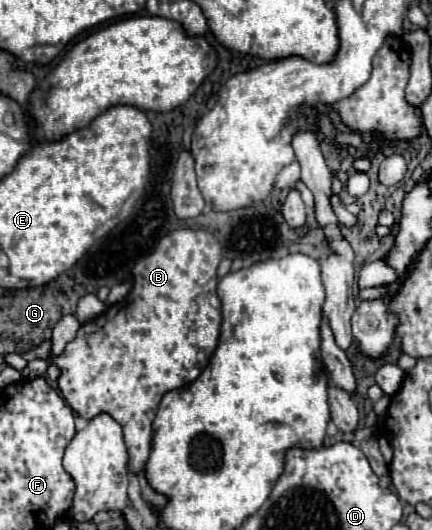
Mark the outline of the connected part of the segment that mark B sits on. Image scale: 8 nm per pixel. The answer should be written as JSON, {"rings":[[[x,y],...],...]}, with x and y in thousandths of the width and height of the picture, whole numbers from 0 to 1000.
{"rings":[[[424,430],[424,434],[400,434],[391,438],[387,445],[377,445],[377,453],[363,460],[363,468],[336,483],[331,491],[322,491],[308,509],[303,509],[303,525],[308,525],[308,543],[299,551],[299,558],[289,562],[289,570],[275,577],[262,574],[252,577],[234,596],[225,596],[220,604],[192,611],[174,634],[169,645],[155,649],[155,657],[146,660],[141,672],[123,675],[118,687],[132,687],[141,694],[141,709],[137,709],[137,736],[146,743],[146,751],[155,755],[155,762],[183,781],[192,785],[197,792],[211,792],[211,785],[225,785],[229,777],[248,777],[257,781],[280,804],[285,804],[285,819],[289,819],[289,838],[294,838],[294,849],[299,849],[299,875],[308,883],[308,891],[322,898],[322,909],[326,909],[326,928],[331,928],[331,943],[350,955],[354,970],[363,970],[363,962],[382,951],[382,936],[363,932],[336,906],[336,894],[331,894],[331,883],[336,883],[336,872],[345,864],[345,845],[350,845],[350,819],[354,819],[354,792],[359,792],[359,781],[363,781],[363,770],[368,770],[368,758],[377,751],[377,743],[396,740],[396,736],[410,736],[438,721],[447,721],[465,702],[470,694],[479,691],[498,653],[502,653],[502,642],[507,642],[507,626],[512,626],[512,570],[502,562],[502,502],[512,494],[512,468],[507,468],[507,457],[498,453],[493,442],[484,442],[479,434],[442,434],[442,430]]]}

